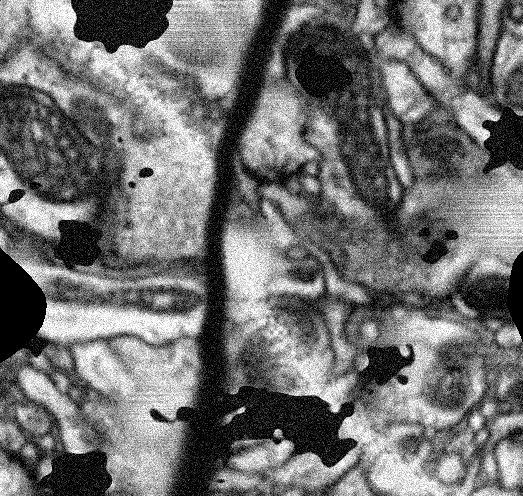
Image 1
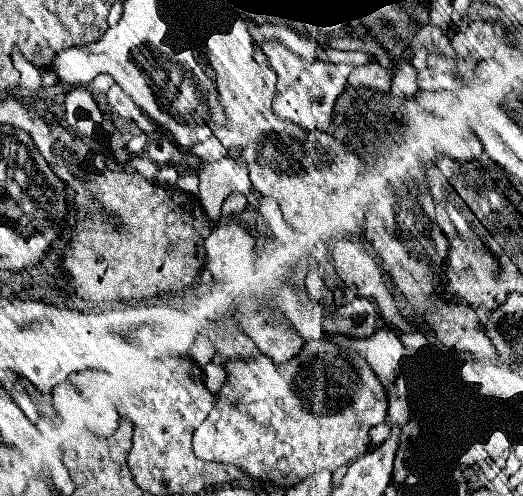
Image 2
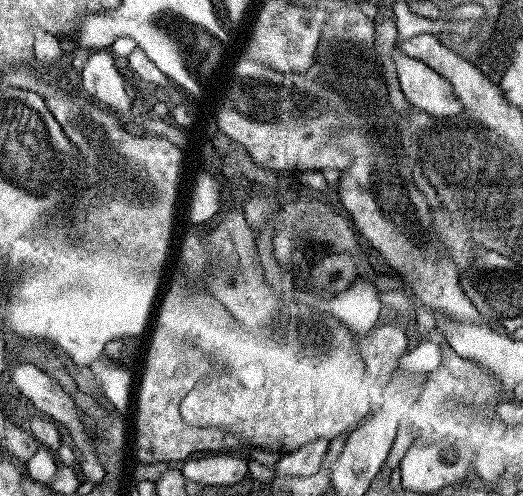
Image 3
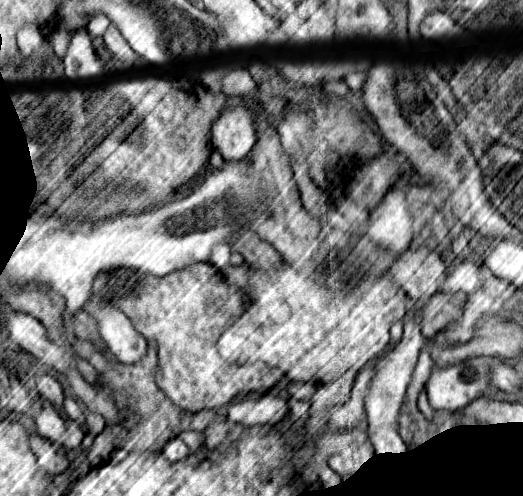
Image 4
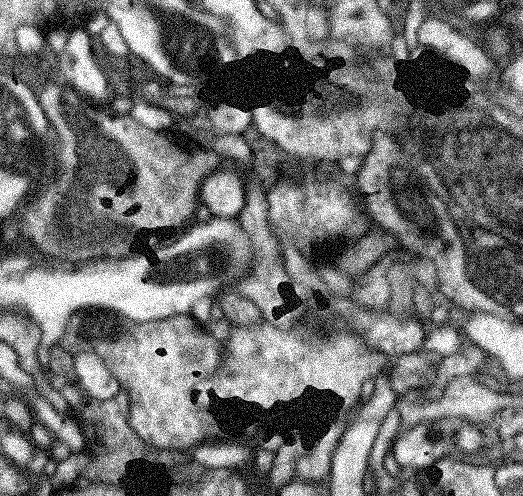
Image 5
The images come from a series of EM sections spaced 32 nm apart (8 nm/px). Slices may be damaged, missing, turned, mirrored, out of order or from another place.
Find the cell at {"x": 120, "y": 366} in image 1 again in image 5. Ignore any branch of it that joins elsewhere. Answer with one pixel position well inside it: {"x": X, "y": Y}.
{"x": 99, "y": 383}

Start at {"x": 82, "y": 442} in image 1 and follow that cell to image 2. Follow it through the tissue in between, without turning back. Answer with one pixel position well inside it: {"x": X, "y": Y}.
{"x": 17, "y": 428}

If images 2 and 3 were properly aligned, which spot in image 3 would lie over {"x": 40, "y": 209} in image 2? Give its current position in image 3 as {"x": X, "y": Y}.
{"x": 51, "y": 172}

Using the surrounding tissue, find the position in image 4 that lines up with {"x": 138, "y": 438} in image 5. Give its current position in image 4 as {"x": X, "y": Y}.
{"x": 171, "y": 402}

